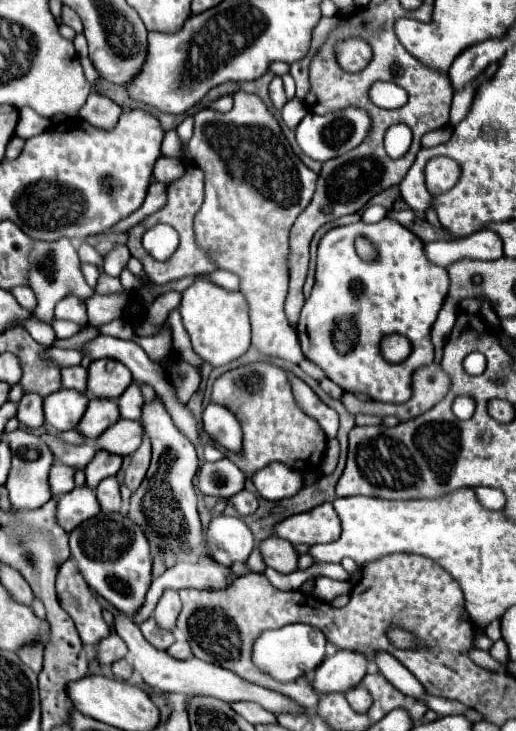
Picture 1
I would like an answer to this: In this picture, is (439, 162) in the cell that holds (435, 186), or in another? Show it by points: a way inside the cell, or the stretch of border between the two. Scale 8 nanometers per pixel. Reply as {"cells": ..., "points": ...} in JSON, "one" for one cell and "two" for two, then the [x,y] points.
{"cells":"one","points":[[432,171]]}

